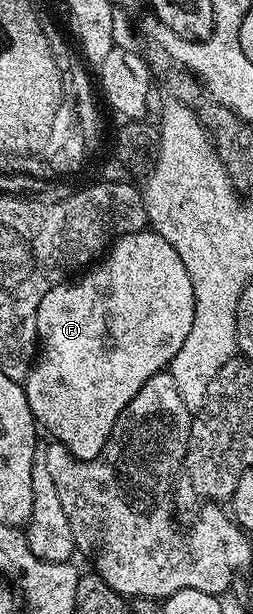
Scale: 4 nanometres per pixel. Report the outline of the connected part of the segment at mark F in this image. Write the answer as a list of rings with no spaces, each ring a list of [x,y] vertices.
[[[148,227],[139,229],[137,233],[127,233],[125,237],[116,238],[95,264],[85,268],[75,279],[63,281],[58,287],[50,287],[50,291],[46,291],[45,297],[42,298],[42,303],[38,303],[38,352],[32,370],[28,372],[28,379],[23,382],[26,399],[30,403],[30,411],[36,416],[37,426],[43,432],[45,429],[52,436],[53,442],[66,446],[78,459],[96,460],[104,452],[108,438],[112,436],[112,428],[116,426],[118,415],[122,415],[126,403],[130,403],[130,399],[138,395],[140,388],[151,377],[165,372],[171,366],[174,355],[178,355],[182,343],[186,343],[186,335],[190,335],[190,327],[194,327],[194,287],[190,283],[190,275],[186,275],[182,259],[178,259],[178,251],[174,251],[174,247],[170,247],[170,243],[162,239],[162,235],[153,233]]]

